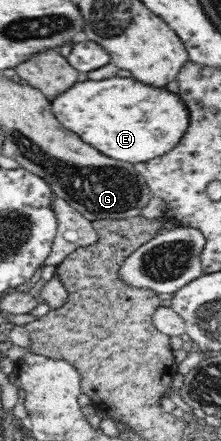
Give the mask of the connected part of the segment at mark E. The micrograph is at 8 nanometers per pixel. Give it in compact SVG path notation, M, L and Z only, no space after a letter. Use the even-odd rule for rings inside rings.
M130 78L78 82L49 100L64 129L114 160L134 164L155 159L174 148L186 134L189 116L179 95L144 86Z

